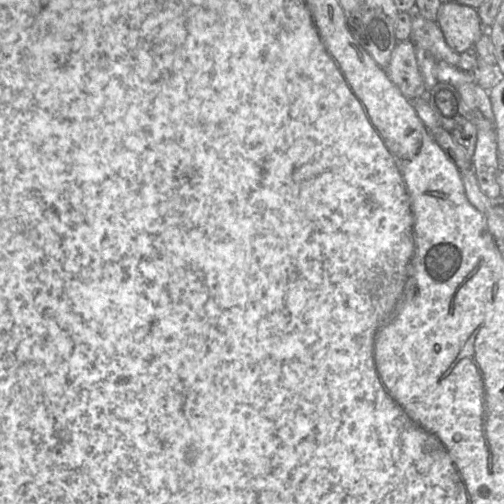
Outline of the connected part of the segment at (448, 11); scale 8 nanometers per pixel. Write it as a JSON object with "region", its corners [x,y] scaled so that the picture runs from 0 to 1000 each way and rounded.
{"region":[[[879,2],[865,42],[889,91],[909,107],[940,93],[958,67],[946,18],[903,2]]]}

